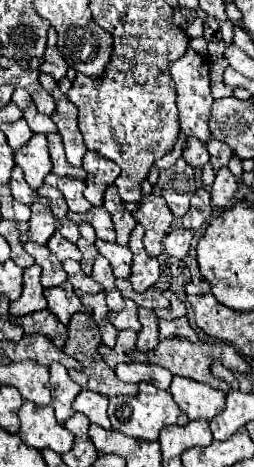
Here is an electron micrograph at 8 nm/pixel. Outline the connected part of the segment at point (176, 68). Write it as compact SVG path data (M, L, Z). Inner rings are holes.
M188 48L184 56L170 66L170 74L176 82L176 94L178 94L178 108L180 108L180 126L186 136L194 136L200 142L210 140L210 108L212 108L211 80L210 80L210 60L197 52Z

